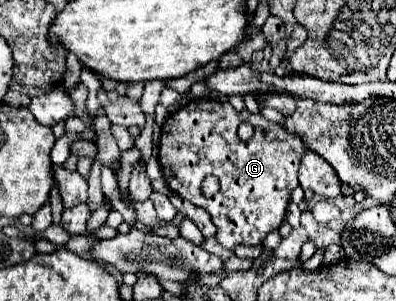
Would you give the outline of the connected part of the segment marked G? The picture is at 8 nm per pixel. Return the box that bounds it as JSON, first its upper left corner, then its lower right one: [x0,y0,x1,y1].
[159,99,303,251]

